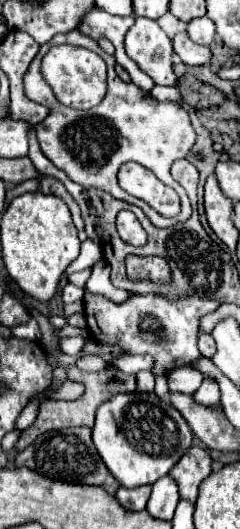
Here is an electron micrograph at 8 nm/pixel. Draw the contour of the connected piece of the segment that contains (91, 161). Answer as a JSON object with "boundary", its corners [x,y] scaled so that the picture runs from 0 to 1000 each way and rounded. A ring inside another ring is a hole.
{"boundary":[[[308,53],[275,64],[233,64],[208,79],[167,87],[150,110],[125,117],[125,129],[100,140],[100,178],[133,193],[208,204],[208,219],[192,227],[175,227],[167,234],[150,234],[167,280],[183,287],[183,295],[200,295],[200,302],[225,314],[267,321],[300,344],[317,344],[350,355],[433,359],[433,363],[458,365],[488,376],[583,391],[600,405],[633,416],[638,425],[696,431],[742,423],[742,420],[771,420],[800,405],[796,384],[767,355],[742,344],[725,344],[708,319],[733,302],[783,295],[792,280],[817,268],[817,250],[792,234],[792,219],[750,197],[733,197],[733,193],[658,193],[617,174],[583,170],[567,159],[508,155],[500,147],[483,147],[475,125],[483,125],[475,106],[442,102],[358,64],[333,64],[325,53]],[[225,83],[358,87],[367,95],[383,95],[408,106],[433,110],[433,117],[450,125],[450,170],[442,170],[442,181],[425,185],[425,193],[408,200],[392,200],[383,208],[325,212],[308,204],[275,204],[275,200],[242,197],[208,163],[183,155],[183,147],[167,140],[167,117],[175,117],[175,106],[192,102],[192,95],[217,91]],[[542,304],[583,306],[625,325],[642,325],[642,333],[667,344],[725,355],[754,378],[754,399],[733,412],[683,412],[675,405],[658,405],[642,393],[625,393],[600,380],[533,367],[492,352],[492,344],[483,344],[492,318],[517,306]]]}

